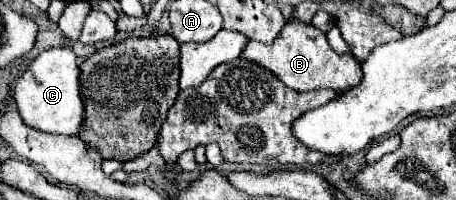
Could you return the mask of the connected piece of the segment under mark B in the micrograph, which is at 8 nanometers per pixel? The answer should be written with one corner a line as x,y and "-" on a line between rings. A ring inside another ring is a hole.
287,18
283,30
279,32
279,38
271,46
265,46
263,42
249,40
243,48
241,58
249,62
257,62
259,66
271,70
285,86
297,90
297,92
309,92
319,88
331,88
331,90
349,90
357,86
363,78
363,70
359,60
355,60
351,54
335,54
331,46
327,44
327,38
321,30
317,30
313,24
299,22
297,18

